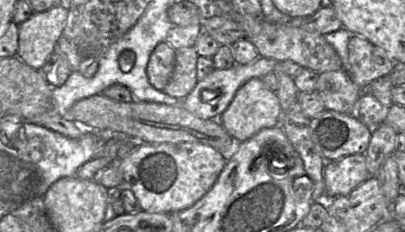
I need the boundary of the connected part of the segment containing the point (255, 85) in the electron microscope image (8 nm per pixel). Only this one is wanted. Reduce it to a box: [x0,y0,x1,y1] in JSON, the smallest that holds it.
[218,78,282,143]

